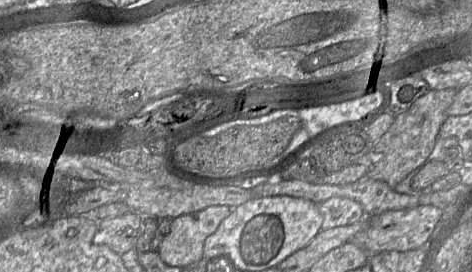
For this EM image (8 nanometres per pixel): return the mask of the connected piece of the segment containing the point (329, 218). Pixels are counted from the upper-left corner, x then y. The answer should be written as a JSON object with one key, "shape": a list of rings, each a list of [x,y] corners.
{"shape":[[[344,197],[329,198],[319,209],[323,216],[322,230],[363,222],[366,217],[360,203]]]}

